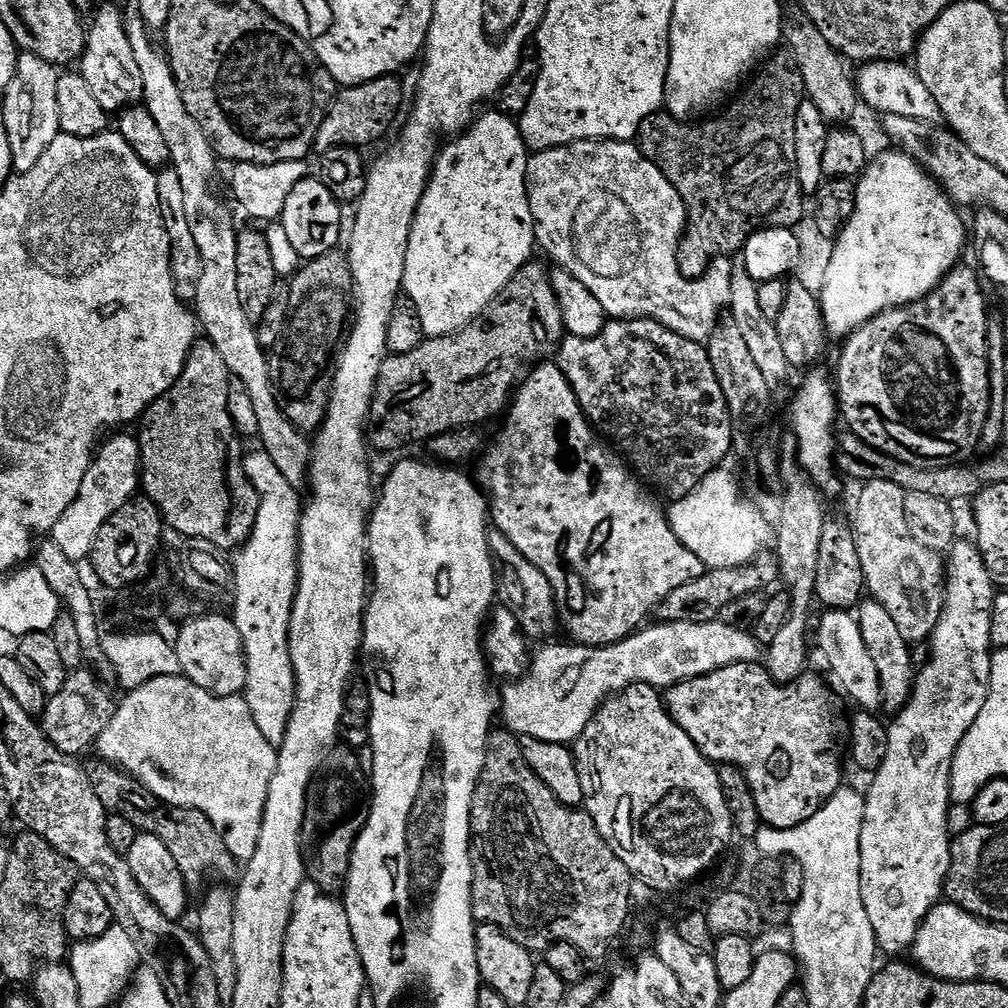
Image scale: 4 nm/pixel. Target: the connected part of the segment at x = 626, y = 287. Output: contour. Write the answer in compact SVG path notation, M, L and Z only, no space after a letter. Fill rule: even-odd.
M727 259L713 260L707 272L698 280L685 280L681 272L674 271L674 282L670 286L658 284L652 276L648 276L640 266L636 266L636 274L624 274L620 280L594 280L594 298L602 302L605 313L609 317L648 318L653 314L670 330L682 334L691 340L708 341L716 329L720 311L729 307L732 268Z

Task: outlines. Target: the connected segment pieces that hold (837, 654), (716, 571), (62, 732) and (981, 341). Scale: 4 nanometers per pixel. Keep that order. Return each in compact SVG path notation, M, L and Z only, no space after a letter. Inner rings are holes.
M828 610L820 620L820 633L816 640L820 643L820 652L832 671L831 683L841 688L852 700L860 703L864 710L876 710L881 707L880 679L874 666L874 658L870 658L870 650L866 650L866 642L862 638L859 619L848 610Z
M761 554L752 563L737 568L714 568L705 570L694 582L686 582L686 586L678 586L674 594L670 594L660 605L658 612L665 621L690 622L691 624L711 624L719 621L722 610L734 602L734 598L742 598L746 594L764 592L772 583L779 581L780 566L775 555Z
M87 667L69 671L68 681L62 686L62 690L58 690L58 694L48 697L48 705L44 708L42 717L42 727L46 738L50 742L54 742L54 746L58 746L58 750L62 750L62 754L73 758L83 757L83 752L95 745L96 739L100 737L102 730L106 730L110 718L116 712L117 701L112 700L107 686L94 673L88 671Z
M964 267L953 268L946 279L929 296L923 296L913 304L907 304L901 308L886 310L856 329L851 336L843 341L844 349L840 352L840 365L836 368L836 376L834 375L834 388L838 393L838 408L842 413L843 423L844 420L848 423L847 431L853 432L855 436L862 438L862 442L874 446L887 456L893 456L907 464L913 464L915 468L927 468L933 462L943 466L953 462L967 461L971 457L968 455L975 450L976 444L978 448L981 443L980 435L986 426L986 418L992 411L990 374L988 373L988 317L990 309L988 309L987 302L984 301L985 285L982 283L977 269Z

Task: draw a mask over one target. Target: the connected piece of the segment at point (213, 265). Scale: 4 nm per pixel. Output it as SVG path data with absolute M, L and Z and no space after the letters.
M132 14L132 17L129 15L125 19L125 28L142 75L143 107L156 119L165 137L166 146L169 147L169 163L178 174L182 185L190 231L194 233L194 242L198 242L198 254L204 263L202 274L194 284L194 311L199 327L218 350L218 354L222 354L229 372L242 382L242 386L246 386L250 398L253 399L254 411L258 413L258 440L259 443L264 443L261 444L263 451L268 452L270 458L274 458L274 466L282 470L282 474L291 484L303 485L303 480L305 483L310 472L312 444L309 437L299 432L286 418L278 394L272 388L268 369L269 357L266 352L264 356L265 345L254 327L254 321L246 314L244 300L238 298L238 227L236 228L232 221L227 206L216 197L216 192L212 189L218 157L202 126L199 126L186 108L167 55L154 46L153 37L144 20L138 14Z

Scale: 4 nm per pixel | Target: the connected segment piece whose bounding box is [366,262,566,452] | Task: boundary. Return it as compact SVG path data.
M536 263L523 264L512 281L496 295L484 315L459 332L452 336L426 338L417 348L410 350L410 354L389 355L382 362L376 379L376 393L372 395L370 427L366 432L366 439L375 451L377 448L380 452L396 452L411 444L423 445L443 432L480 426L491 416L499 417L509 407L529 369L547 361L559 349L566 335L562 310L552 288L549 269Z

